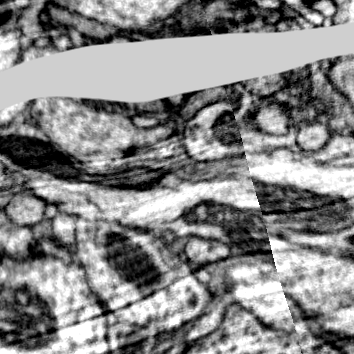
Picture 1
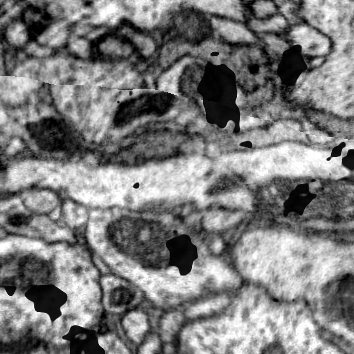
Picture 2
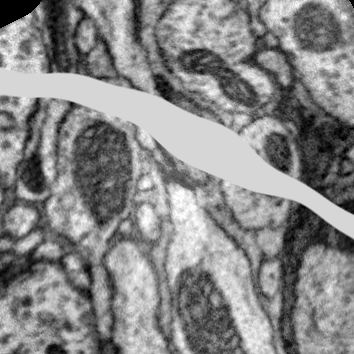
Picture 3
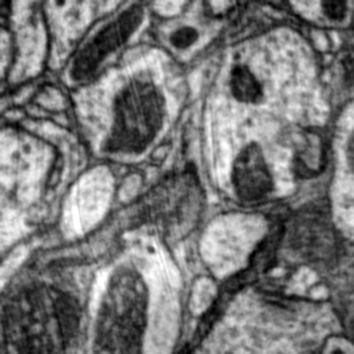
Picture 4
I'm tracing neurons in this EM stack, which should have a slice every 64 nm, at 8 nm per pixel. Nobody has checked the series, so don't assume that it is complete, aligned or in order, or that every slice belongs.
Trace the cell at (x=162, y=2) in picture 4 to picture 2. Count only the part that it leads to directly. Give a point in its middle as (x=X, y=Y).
(x=41, y=200)

